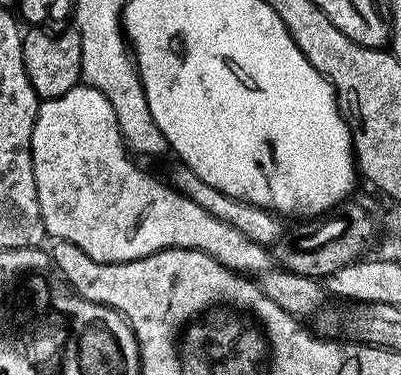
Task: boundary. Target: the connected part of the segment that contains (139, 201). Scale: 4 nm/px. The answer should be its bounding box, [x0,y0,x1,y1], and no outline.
[31,85,273,275]

